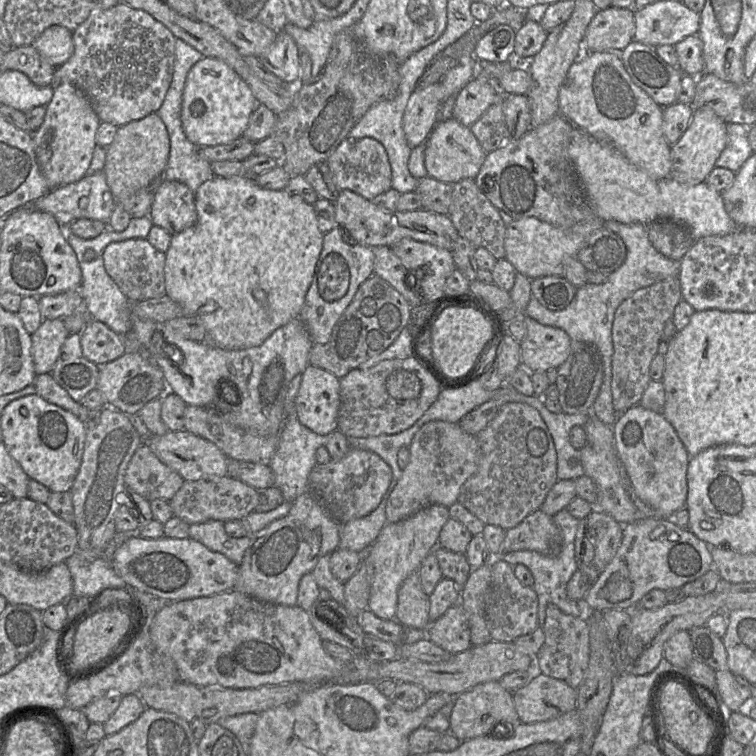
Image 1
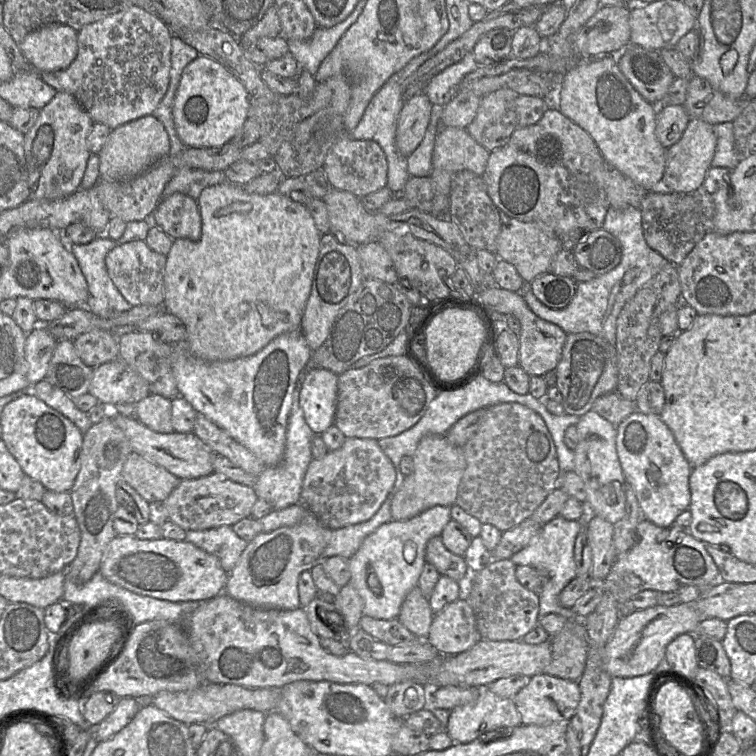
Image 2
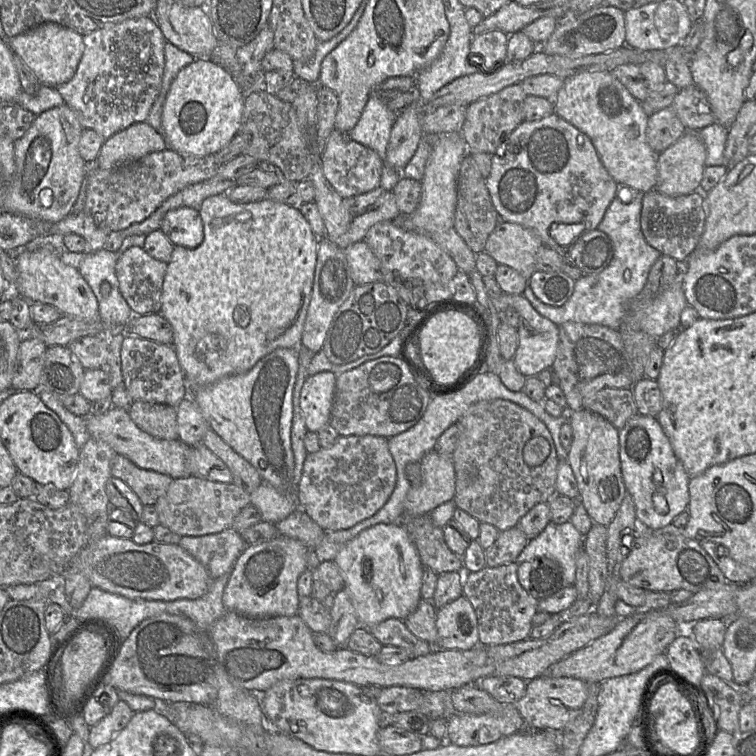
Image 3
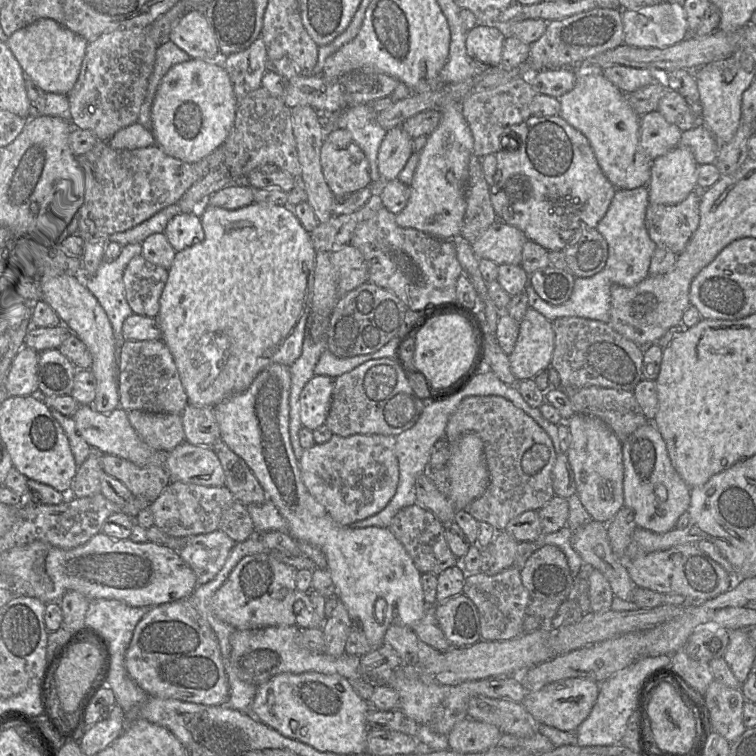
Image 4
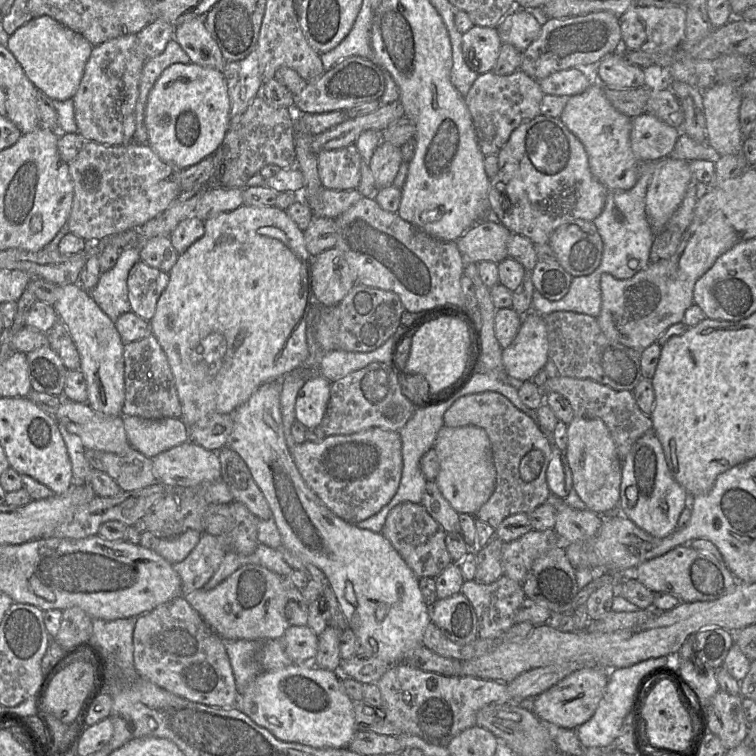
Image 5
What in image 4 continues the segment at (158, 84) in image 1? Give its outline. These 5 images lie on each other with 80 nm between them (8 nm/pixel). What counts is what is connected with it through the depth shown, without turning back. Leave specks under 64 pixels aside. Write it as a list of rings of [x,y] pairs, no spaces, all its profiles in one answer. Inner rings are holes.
[[[148,27],[117,29],[88,42],[77,81],[66,95],[73,128],[89,131],[98,142],[107,142],[116,132],[138,123],[157,48]]]

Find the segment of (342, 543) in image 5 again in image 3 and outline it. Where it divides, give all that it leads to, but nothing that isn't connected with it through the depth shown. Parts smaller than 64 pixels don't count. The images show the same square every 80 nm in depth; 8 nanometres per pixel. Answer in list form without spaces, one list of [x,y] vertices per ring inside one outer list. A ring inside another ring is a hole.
[[[278,348],[243,374],[190,390],[210,427],[246,459],[261,478],[282,493],[293,492],[294,455],[291,447],[293,391],[299,369],[297,350]],[[401,521],[379,523],[363,530],[340,549],[334,561],[340,568],[344,589],[355,607],[360,625],[370,629],[392,617],[404,620],[418,607],[424,565]]]

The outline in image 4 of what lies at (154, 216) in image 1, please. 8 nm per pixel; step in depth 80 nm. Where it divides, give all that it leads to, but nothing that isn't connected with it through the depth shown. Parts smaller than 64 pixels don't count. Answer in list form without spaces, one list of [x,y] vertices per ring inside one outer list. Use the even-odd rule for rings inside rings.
[[[200,209],[176,214],[168,221],[164,233],[175,251],[200,243],[205,237]]]

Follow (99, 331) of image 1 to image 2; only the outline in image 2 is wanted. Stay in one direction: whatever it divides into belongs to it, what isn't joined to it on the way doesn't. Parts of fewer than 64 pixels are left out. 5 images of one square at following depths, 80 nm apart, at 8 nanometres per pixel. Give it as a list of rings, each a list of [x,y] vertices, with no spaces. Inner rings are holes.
[[[93,329],[73,340],[77,355],[91,368],[119,358],[119,340],[111,332]]]

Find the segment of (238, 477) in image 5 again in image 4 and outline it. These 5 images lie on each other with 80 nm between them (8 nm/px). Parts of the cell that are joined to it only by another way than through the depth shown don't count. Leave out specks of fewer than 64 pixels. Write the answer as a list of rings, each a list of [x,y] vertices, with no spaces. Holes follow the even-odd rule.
[[[221,439],[211,447],[218,456],[225,474],[225,485],[236,501],[249,504],[262,504],[267,500],[258,479],[246,462],[234,453]]]

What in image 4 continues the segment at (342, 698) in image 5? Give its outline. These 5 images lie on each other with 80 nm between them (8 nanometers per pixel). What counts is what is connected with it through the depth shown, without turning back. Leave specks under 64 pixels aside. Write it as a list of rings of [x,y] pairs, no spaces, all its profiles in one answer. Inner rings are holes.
[[[304,672],[301,674],[281,673],[257,686],[249,713],[282,736],[305,743],[317,751],[354,755],[366,754],[366,737],[369,732],[366,712],[369,708],[370,704],[355,693],[350,681],[344,677]]]

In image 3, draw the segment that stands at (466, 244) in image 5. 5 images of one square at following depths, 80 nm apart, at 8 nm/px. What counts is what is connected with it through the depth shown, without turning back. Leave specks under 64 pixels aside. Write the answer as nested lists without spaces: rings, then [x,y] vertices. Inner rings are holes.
[[[503,222],[488,237],[484,251],[498,264],[513,268],[529,280],[536,271],[535,257],[542,245],[539,236],[531,229]]]

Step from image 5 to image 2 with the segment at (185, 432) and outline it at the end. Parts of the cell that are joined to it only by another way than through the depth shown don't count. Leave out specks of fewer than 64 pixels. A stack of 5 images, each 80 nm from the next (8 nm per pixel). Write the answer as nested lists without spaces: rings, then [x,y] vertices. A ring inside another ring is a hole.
[[[149,394],[136,403],[134,417],[154,432],[162,434],[174,432],[171,400],[161,395]]]

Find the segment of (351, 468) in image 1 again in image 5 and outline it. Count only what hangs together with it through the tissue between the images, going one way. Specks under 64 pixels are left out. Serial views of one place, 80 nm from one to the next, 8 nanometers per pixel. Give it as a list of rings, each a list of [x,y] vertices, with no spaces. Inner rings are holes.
[[[370,428],[350,435],[326,436],[321,442],[305,441],[289,450],[308,487],[335,515],[353,524],[378,513],[400,484],[403,459],[397,431]]]

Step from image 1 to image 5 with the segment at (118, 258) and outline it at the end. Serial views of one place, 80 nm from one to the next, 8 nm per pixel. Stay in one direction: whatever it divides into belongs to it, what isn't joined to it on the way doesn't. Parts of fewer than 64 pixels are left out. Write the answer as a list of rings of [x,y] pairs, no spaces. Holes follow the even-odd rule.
[[[139,260],[130,269],[127,278],[131,311],[150,321],[155,314],[159,297],[169,282],[169,273]]]

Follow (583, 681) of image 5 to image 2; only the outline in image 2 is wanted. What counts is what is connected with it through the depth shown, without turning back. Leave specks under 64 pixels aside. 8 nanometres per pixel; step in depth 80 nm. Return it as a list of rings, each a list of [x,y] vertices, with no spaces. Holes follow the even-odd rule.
[[[540,673],[530,678],[528,684],[514,697],[514,703],[523,725],[548,725],[568,722],[579,704],[581,692],[577,681]]]

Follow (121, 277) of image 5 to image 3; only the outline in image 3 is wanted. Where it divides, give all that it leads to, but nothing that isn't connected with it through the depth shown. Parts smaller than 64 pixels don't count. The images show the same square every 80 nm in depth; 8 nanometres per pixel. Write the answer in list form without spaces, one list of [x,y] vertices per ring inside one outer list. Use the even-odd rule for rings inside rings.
[[[131,235],[124,238],[122,246],[116,252],[111,252],[105,248],[96,252],[83,253],[78,261],[78,270],[81,276],[88,283],[94,295],[97,298],[99,305],[99,317],[106,327],[103,335],[123,334],[126,335],[126,325],[133,317],[134,313],[129,307],[126,300],[120,293],[119,282],[116,276],[116,263],[121,255],[130,247],[144,247],[146,235]]]

